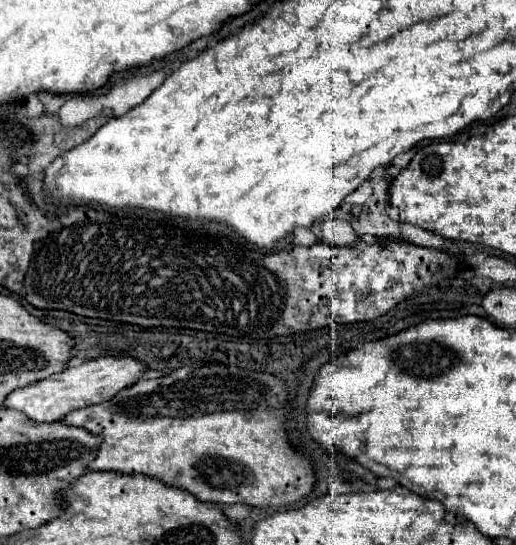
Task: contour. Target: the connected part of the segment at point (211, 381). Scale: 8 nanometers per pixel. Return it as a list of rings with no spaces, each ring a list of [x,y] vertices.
[[[203,365],[203,367],[181,367],[171,371],[165,377],[159,379],[149,379],[149,381],[137,381],[135,385],[121,389],[113,399],[91,405],[91,407],[83,407],[83,409],[75,409],[73,413],[69,413],[65,419],[61,419],[61,423],[73,425],[73,427],[81,427],[89,433],[93,433],[95,437],[101,437],[99,449],[97,449],[97,457],[89,463],[87,471],[115,471],[115,473],[125,473],[125,475],[147,475],[153,479],[163,481],[169,487],[179,487],[189,491],[191,495],[195,495],[199,501],[203,503],[245,503],[245,505],[253,505],[253,507],[267,507],[267,505],[287,505],[287,503],[295,503],[299,499],[303,499],[311,489],[313,489],[313,471],[307,459],[303,459],[301,455],[297,455],[287,441],[287,433],[285,433],[285,397],[287,397],[287,389],[283,385],[283,381],[279,381],[277,377],[269,375],[269,373],[259,373],[259,371],[247,371],[235,365]]]

